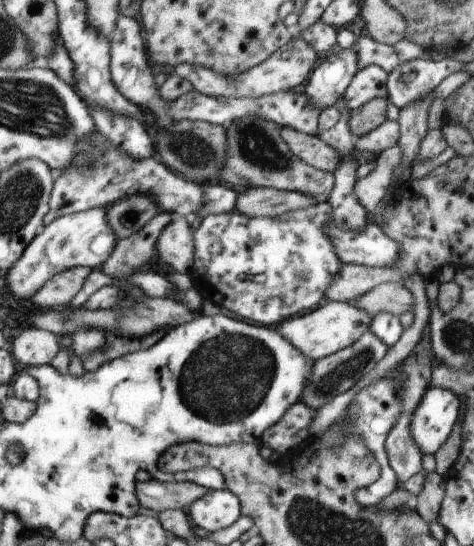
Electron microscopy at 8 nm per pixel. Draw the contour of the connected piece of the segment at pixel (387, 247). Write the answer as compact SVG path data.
M332 222L325 230L333 240L340 263L364 265L370 268L390 268L396 266L400 258L398 244L372 222L368 222L360 232L340 230Z

